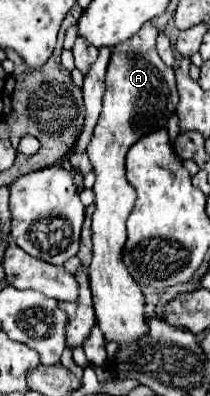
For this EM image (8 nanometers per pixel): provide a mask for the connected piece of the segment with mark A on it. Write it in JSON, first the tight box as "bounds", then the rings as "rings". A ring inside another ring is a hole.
{"bounds":[86,22,178,346],"rings":[[[146,22],[134,36],[122,42],[122,46],[114,46],[106,72],[106,92],[102,100],[104,108],[94,128],[90,146],[86,148],[96,174],[96,182],[92,188],[96,204],[96,210],[92,214],[94,256],[86,274],[90,280],[98,328],[104,332],[106,342],[116,342],[118,346],[138,342],[148,334],[144,294],[122,260],[122,250],[126,244],[126,218],[136,202],[134,186],[126,180],[124,158],[128,148],[138,138],[164,128],[178,106],[174,70],[168,68],[158,56],[156,36],[158,30],[152,26],[152,22]]]}

